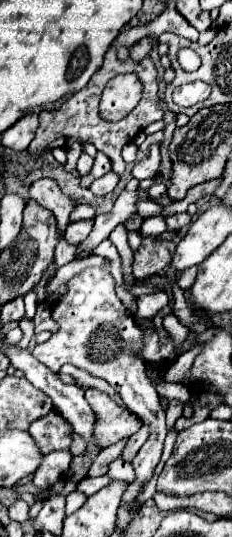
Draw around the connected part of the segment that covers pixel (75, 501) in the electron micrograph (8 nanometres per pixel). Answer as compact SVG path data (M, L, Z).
M80 492L68 494L68 496L66 496L66 516L70 516L76 508L80 508L80 506L84 504L84 500L86 500L86 496L80 494Z

